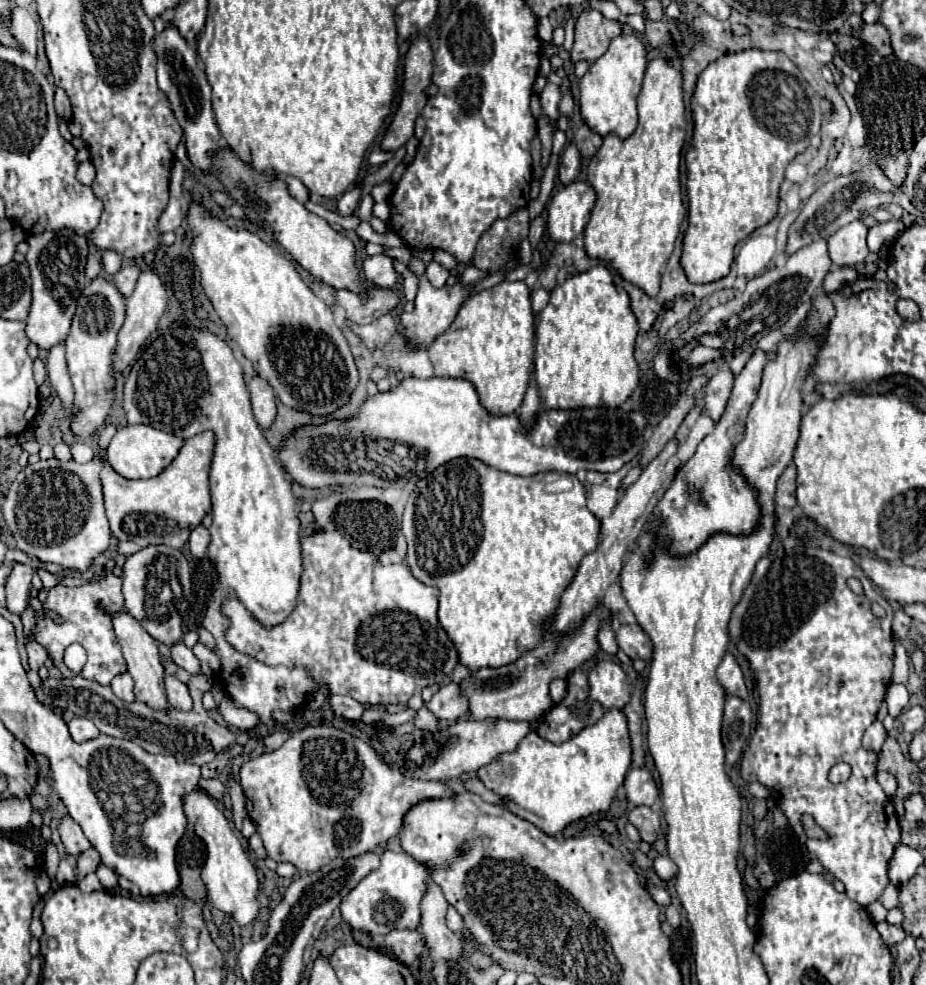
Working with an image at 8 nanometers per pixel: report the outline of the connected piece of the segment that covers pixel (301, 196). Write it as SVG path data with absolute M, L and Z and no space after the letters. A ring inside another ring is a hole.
M283 177L285 181L287 181L287 185L289 185L289 191L291 191L291 195L297 199L297 201L301 201L301 203L307 203L309 199L311 199L311 193L309 193L309 189L299 181L299 179L295 179L295 177Z

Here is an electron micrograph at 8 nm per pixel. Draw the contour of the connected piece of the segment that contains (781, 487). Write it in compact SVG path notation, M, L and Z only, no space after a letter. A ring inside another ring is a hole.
M791 463L783 475L779 477L777 481L777 493L775 493L775 505L779 507L795 507L797 501L795 501L795 489L797 489L797 469L795 465Z

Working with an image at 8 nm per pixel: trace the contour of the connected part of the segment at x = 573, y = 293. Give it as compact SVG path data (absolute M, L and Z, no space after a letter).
M593 267L557 285L549 305L539 313L535 331L535 381L545 409L621 407L639 385L633 357L637 331L629 297L615 287L607 267Z

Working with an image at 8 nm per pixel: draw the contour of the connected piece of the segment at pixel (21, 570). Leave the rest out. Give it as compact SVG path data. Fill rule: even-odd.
M15 563L7 579L7 609L11 613L23 613L27 607L27 597L31 591L31 577L37 569L25 563ZM29 587L29 591L27 591Z

